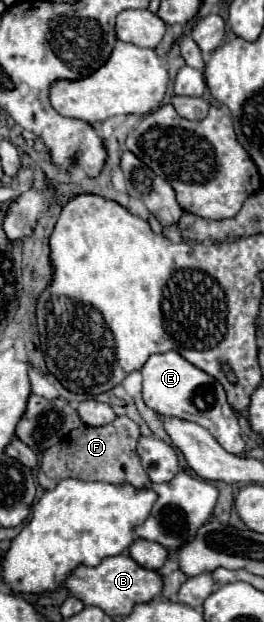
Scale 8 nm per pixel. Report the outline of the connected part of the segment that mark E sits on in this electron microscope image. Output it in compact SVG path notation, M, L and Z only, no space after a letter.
M176 351L152 355L142 367L142 377L144 377L144 389L142 389L144 403L152 411L164 417L178 417L178 419L186 419L186 421L202 425L214 435L214 439L226 451L234 455L240 455L244 451L244 441L240 437L240 425L238 425L236 411L228 405L224 387L214 377L210 377L202 369L188 363Z

